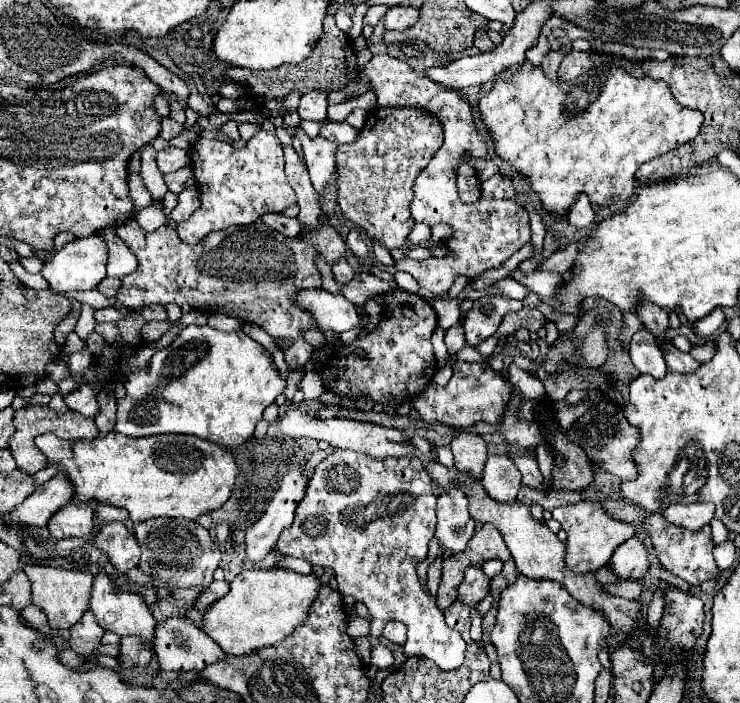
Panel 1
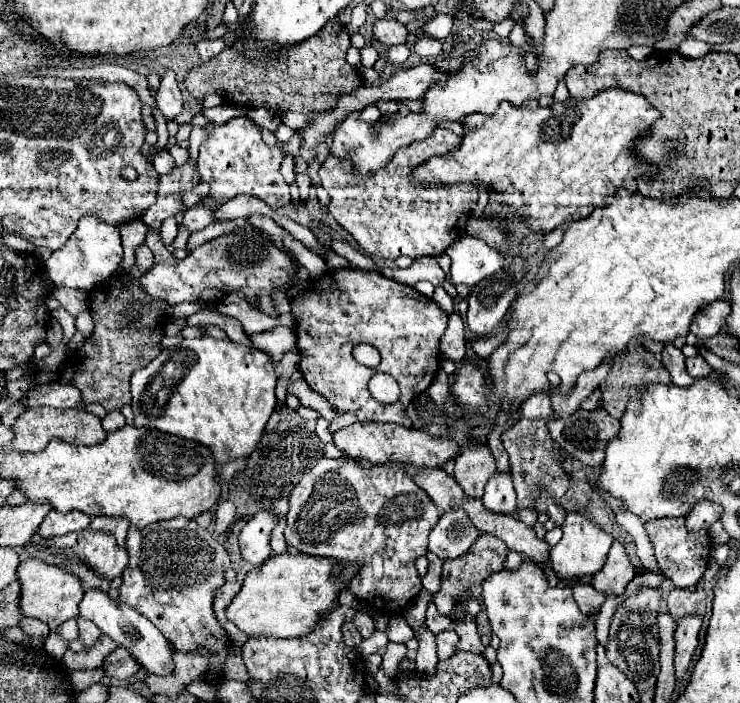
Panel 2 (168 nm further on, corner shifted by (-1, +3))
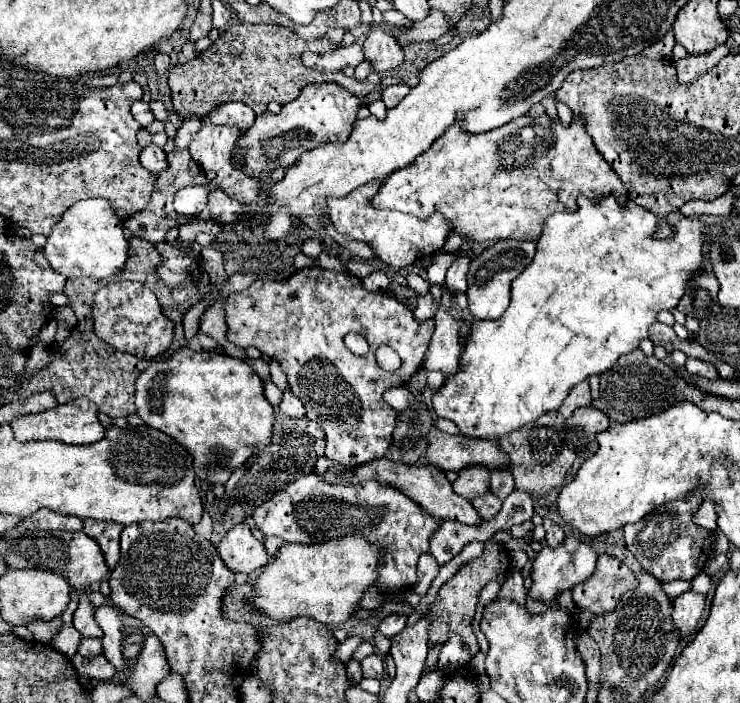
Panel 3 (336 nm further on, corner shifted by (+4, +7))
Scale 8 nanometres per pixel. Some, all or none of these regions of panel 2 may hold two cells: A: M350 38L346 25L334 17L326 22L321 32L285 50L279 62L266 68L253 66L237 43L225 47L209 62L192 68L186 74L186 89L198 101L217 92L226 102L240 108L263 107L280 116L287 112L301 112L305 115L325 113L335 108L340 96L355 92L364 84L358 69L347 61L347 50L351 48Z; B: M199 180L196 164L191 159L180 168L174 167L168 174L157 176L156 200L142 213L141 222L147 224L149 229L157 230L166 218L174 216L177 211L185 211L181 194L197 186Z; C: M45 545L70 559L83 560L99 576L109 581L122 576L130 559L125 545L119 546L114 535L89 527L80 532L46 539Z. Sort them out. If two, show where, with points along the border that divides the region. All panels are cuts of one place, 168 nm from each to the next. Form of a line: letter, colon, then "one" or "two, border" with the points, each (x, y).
A: one
B: one
C: one

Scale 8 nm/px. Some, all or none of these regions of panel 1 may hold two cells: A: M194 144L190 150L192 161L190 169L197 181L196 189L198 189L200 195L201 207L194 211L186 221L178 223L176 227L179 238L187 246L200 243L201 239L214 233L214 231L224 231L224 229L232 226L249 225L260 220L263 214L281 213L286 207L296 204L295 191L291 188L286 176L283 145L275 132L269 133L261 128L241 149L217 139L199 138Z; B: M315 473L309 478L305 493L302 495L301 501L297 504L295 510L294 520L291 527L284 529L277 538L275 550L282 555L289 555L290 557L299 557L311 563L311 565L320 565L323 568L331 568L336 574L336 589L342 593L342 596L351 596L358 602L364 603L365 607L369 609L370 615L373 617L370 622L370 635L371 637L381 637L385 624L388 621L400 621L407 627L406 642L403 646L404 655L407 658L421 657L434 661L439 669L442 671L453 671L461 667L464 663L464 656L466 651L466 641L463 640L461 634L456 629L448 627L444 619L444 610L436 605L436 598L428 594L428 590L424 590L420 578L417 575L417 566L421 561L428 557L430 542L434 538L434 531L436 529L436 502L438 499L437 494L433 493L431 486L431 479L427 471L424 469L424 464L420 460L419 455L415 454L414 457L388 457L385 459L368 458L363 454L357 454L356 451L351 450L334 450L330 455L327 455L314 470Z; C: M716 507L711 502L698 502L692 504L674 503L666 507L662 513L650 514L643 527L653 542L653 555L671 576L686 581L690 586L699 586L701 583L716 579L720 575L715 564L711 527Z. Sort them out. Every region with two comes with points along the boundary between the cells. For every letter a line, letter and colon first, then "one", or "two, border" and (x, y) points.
A: one
B: one
C: two, border (661, 514), (670, 522), (689, 530), (700, 529), (705, 524), (708, 525)

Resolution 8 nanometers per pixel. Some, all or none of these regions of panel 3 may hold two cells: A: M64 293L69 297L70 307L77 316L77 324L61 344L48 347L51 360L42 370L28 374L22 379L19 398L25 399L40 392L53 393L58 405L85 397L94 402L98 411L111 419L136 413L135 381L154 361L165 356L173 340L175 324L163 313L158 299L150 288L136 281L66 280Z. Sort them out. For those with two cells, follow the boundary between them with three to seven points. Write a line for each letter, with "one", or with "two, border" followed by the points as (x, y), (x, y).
A: two, border (107, 280), (92, 298), (93, 330), (106, 343), (120, 351), (151, 361)

